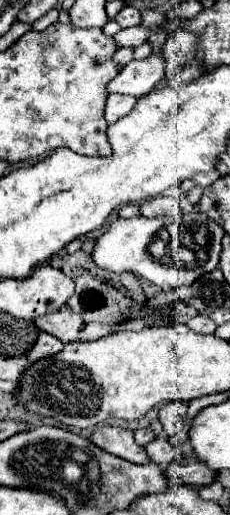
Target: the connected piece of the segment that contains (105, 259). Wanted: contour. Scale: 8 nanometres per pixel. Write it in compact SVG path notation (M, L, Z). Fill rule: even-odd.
M142 215L134 217L134 219L122 219L122 217L118 217L110 225L110 229L102 237L98 237L96 249L92 251L92 259L102 269L116 271L116 273L130 271L134 275L140 275L140 277L152 281L158 287L166 287L166 289L170 287L170 289L174 289L174 287L180 287L180 285L190 285L202 271L178 269L178 267L172 267L172 265L168 267L168 265L160 263L156 257L152 257L150 251L148 251L148 247L154 241L154 237L158 235L158 231L162 227L166 227L166 225L168 225L166 217L156 217L156 219L148 219L148 217L142 217Z

